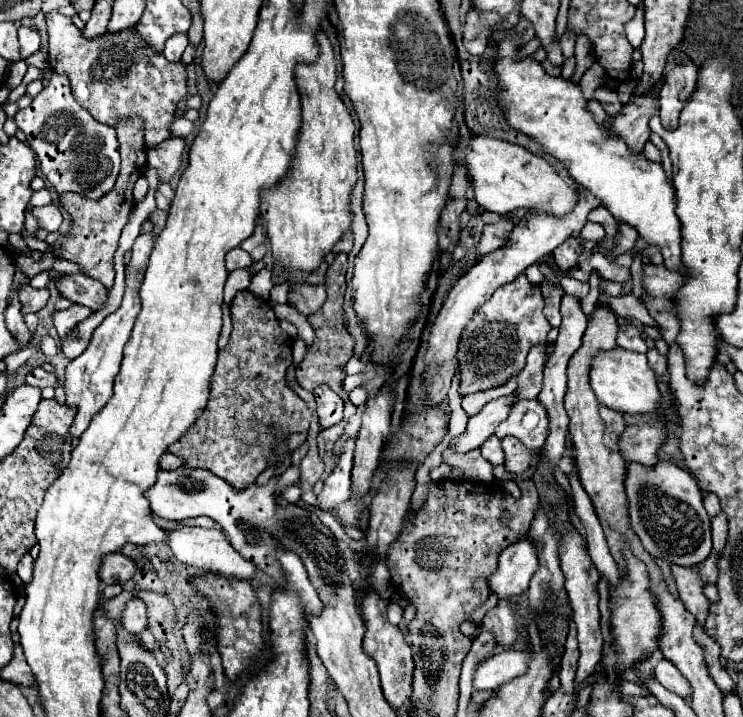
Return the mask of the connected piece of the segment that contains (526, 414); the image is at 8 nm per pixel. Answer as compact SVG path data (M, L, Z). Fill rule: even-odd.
M517 401L511 407L509 417L497 427L499 439L513 435L529 449L531 443L545 443L549 433L549 415L539 401Z

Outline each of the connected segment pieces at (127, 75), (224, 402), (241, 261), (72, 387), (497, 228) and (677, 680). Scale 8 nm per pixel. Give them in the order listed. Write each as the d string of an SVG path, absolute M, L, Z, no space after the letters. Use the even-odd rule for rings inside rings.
M51 11L45 15L47 19L47 35L49 35L49 67L57 73L65 73L71 81L73 97L75 101L85 107L97 121L115 127L119 117L143 117L145 119L145 145L153 147L163 143L169 137L169 125L175 119L175 109L177 103L187 95L187 69L183 63L169 63L163 55L153 53L141 39L137 37L135 29L131 27L127 33L117 33L109 37L109 33L95 37L95 39L85 39L81 31L73 25L73 21L59 11Z
M245 289L245 299L231 303L231 319L233 331L229 343L219 351L211 397L207 401L201 417L187 429L187 433L169 445L169 453L183 459L183 467L189 469L209 469L213 475L221 477L233 489L245 489L255 483L257 475L273 465L281 465L281 459L275 457L275 447L291 433L307 433L311 423L311 411L301 397L297 397L285 383L285 371L291 365L291 337L283 333L279 327L279 319L275 317L273 307Z
M235 247L227 253L225 257L225 267L227 271L235 271L235 269L241 269L241 267L249 267L253 265L253 259L249 257L249 253L245 253L241 247Z
M139 235L131 253L131 265L127 267L127 285L125 285L125 295L123 295L123 303L121 307L111 313L93 333L89 347L85 349L83 355L79 355L77 359L73 359L67 365L67 373L65 373L65 395L67 395L67 405L69 407L77 407L77 415L75 421L71 425L71 435L73 437L81 437L81 433L87 429L89 421L93 419L93 415L109 401L111 393L113 393L113 381L115 375L119 373L119 365L121 365L121 357L123 357L123 347L129 341L133 323L137 319L137 313L141 311L141 301L139 301L139 287L143 281L143 273L149 261L149 253L155 245L155 237L149 235Z
M501 219L499 223L485 225L481 239L479 239L479 245L477 245L479 253L485 255L485 253L491 253L493 249L499 249L501 245L505 245L511 231L513 231L513 223L509 219Z
M661 659L661 661L657 663L657 667L655 667L655 675L657 675L657 681L659 681L665 689L677 693L679 697L687 699L687 697L693 695L693 689L691 689L691 685L689 685L689 681L687 681L685 677L681 677L679 669L677 669L671 661Z

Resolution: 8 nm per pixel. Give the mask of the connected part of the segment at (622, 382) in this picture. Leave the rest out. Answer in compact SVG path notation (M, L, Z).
M613 347L609 351L597 351L591 361L591 387L601 401L601 405L631 415L645 415L661 407L661 393L657 389L657 379L651 367L647 365L645 353L635 353L623 347Z

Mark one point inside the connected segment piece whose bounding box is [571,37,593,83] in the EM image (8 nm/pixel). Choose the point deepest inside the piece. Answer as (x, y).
(583, 54)

